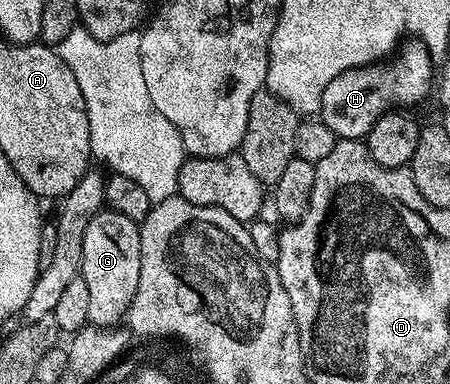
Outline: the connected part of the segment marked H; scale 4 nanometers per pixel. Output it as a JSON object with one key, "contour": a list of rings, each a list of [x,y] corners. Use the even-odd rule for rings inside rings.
{"contour":[[[407,40],[398,47],[397,53],[390,59],[390,62],[392,61],[391,66],[383,66],[387,64],[358,66],[353,71],[338,74],[333,80],[329,80],[327,90],[321,96],[318,117],[326,122],[330,130],[335,131],[336,139],[366,139],[367,130],[373,128],[373,124],[383,115],[385,108],[409,108],[405,106],[413,105],[415,98],[421,97],[423,93],[429,93],[430,90],[432,93],[433,78],[431,82],[431,58],[433,58],[432,53],[425,49],[420,41]]]}

